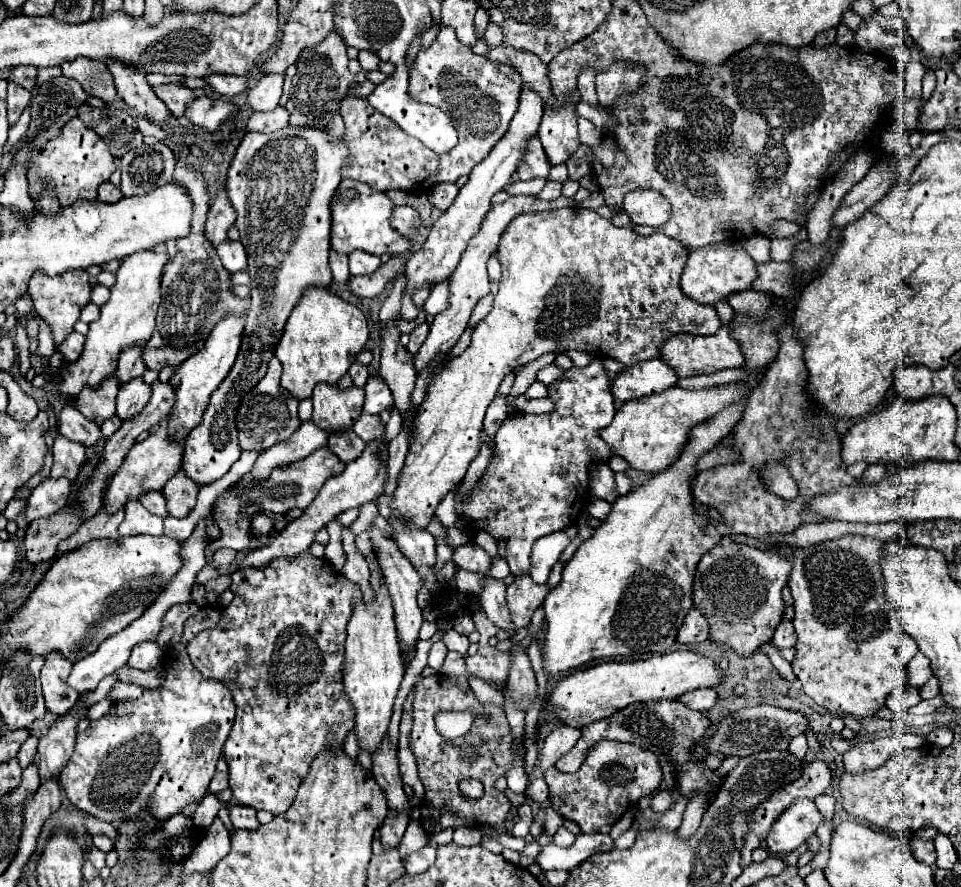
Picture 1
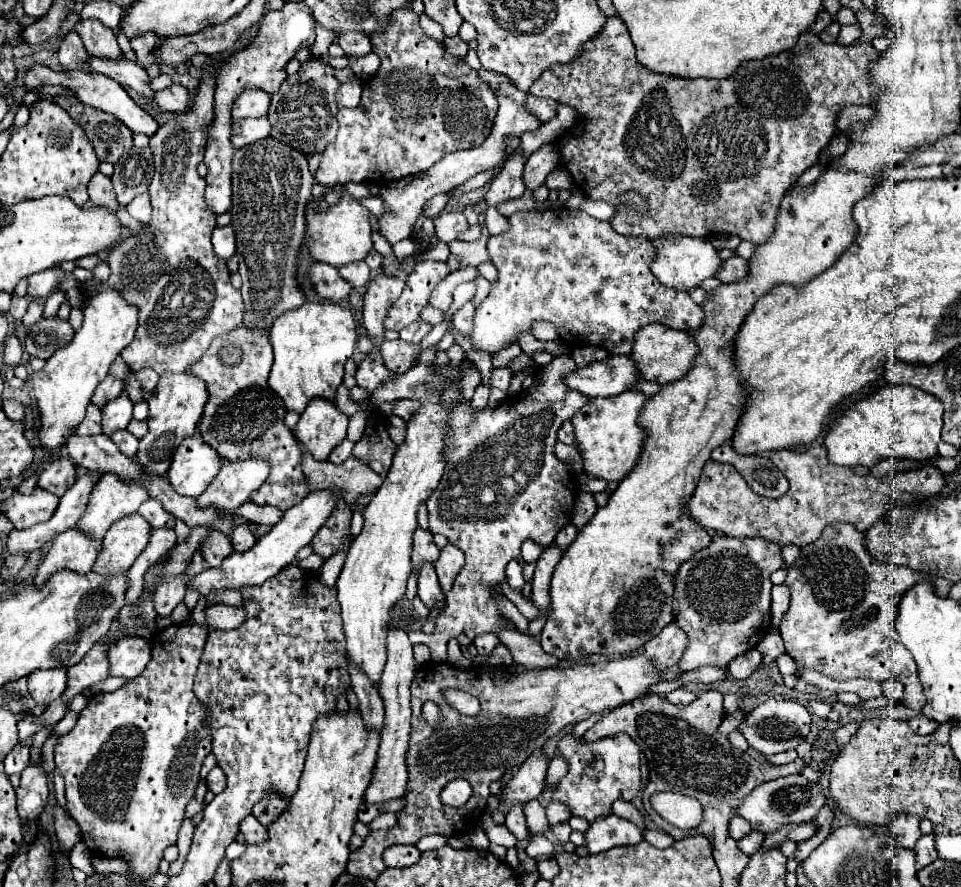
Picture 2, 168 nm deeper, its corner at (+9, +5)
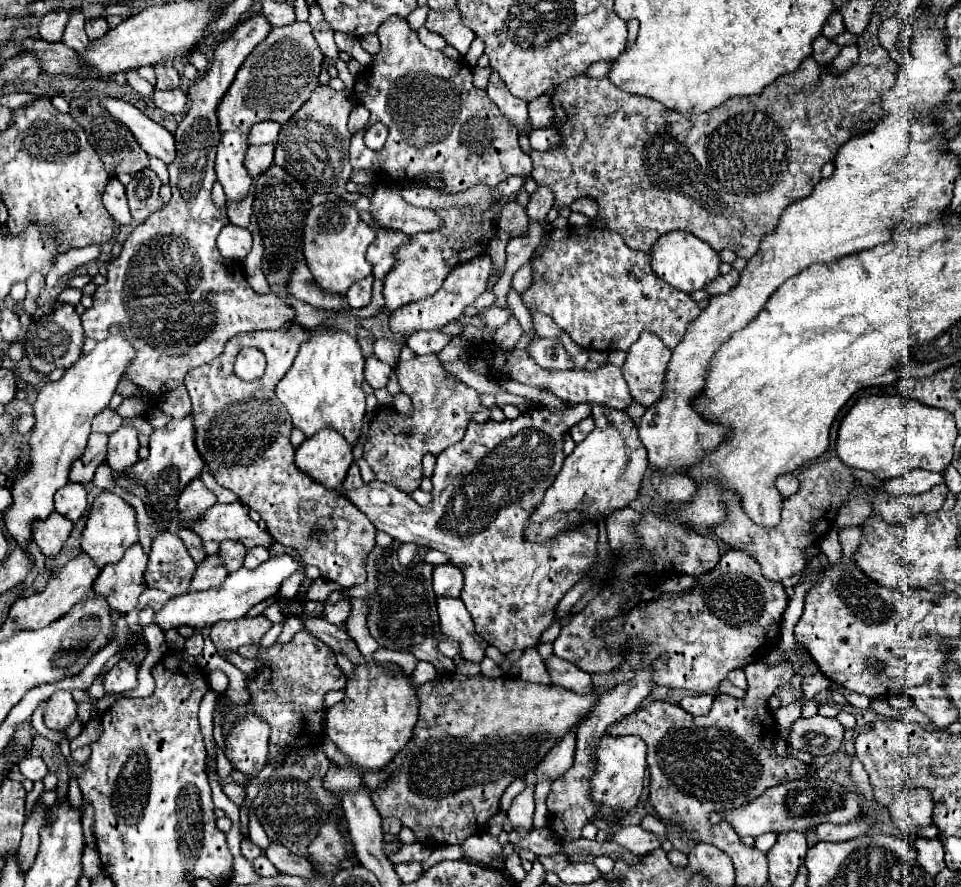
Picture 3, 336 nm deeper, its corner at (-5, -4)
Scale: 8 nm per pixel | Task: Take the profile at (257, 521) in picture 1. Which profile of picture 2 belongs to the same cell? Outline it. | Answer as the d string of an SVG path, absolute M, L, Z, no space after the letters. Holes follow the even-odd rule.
M244 522L244 524L238 524L238 526L234 528L234 532L232 532L232 546L234 546L236 552L250 550L250 546L254 546L254 542L256 542L256 538L254 538L254 534L250 532L250 528L248 528L246 522Z

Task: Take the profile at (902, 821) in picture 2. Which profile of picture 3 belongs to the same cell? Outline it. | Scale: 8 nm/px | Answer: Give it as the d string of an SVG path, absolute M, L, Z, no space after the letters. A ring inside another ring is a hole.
M910 787L898 793L892 807L892 821L900 831L916 837L920 827L932 825L932 807L932 797L924 787Z

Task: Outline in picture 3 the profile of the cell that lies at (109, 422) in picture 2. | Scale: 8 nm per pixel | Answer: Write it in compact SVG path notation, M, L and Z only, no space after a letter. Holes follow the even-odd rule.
M130 423L122 425L118 431L110 435L106 463L116 471L132 467L138 461L138 447L140 445L138 445L136 429Z

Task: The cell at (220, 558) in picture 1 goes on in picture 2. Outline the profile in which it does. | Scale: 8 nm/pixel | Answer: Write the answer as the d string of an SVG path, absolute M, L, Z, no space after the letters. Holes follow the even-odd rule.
M210 530L208 536L200 542L198 552L202 554L208 567L216 568L221 565L226 556L232 554L232 544L226 534L222 534L218 530Z

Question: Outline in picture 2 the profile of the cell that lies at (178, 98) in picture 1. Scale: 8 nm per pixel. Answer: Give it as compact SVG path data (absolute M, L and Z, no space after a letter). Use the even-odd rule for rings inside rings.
M86 56L86 64L90 66L92 72L104 74L116 82L120 82L122 86L128 86L144 96L154 96L154 92L148 86L148 74L130 60L124 58L96 58L96 56Z

